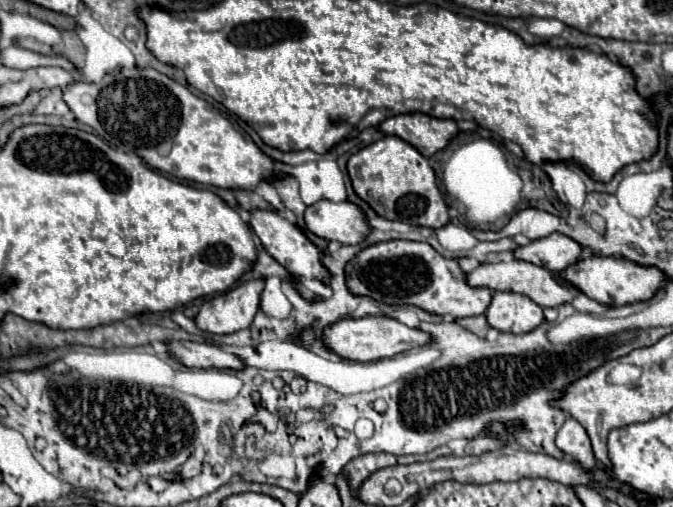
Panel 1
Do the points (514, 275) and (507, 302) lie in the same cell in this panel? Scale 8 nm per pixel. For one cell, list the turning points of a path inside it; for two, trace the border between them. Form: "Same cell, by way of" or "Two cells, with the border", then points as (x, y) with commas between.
Two cells, with the border (492, 292), (513, 291), (514, 293), (529, 297), (536, 305), (543, 308)

